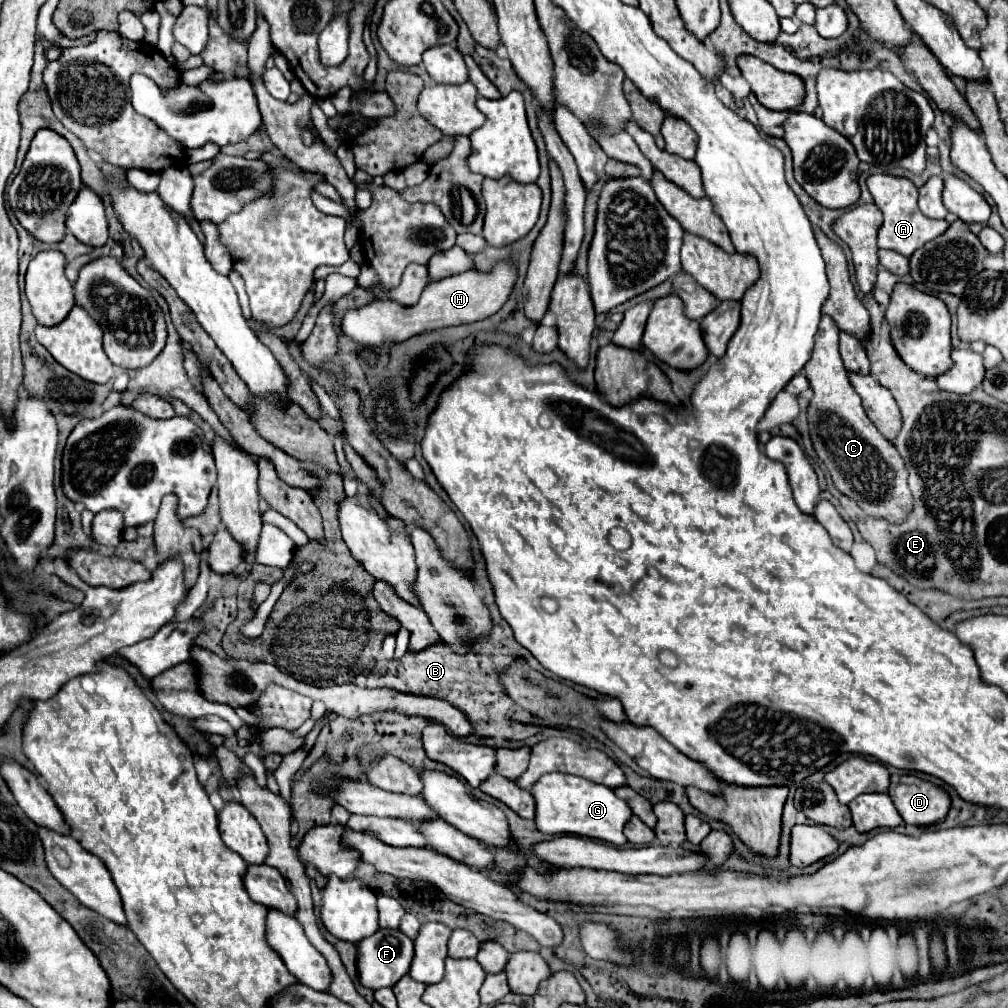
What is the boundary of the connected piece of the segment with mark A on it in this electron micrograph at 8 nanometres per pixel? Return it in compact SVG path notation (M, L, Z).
M873 174L867 178L867 188L873 196L875 206L879 206L879 210L883 212L883 226L879 228L879 238L877 238L879 248L889 248L903 256L911 256L923 244L931 242L949 228L947 220L931 220L923 216L923 212L919 212L917 188L909 178L891 174Z

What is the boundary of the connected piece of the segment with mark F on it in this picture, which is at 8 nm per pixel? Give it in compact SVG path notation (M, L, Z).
M379 928L375 936L369 936L367 940L361 940L357 944L357 970L359 970L359 980L363 986L371 990L379 990L383 986L393 986L395 982L401 980L403 974L409 972L411 960L413 960L413 940L407 938L401 930L391 930L391 928Z

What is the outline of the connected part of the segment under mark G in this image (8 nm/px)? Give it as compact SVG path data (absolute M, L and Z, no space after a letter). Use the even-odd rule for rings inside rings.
M555 772L555 774L543 774L533 784L531 796L535 800L535 824L539 832L549 836L571 834L571 836L603 840L617 848L627 844L623 828L631 818L631 810L607 786L589 782L579 776Z

